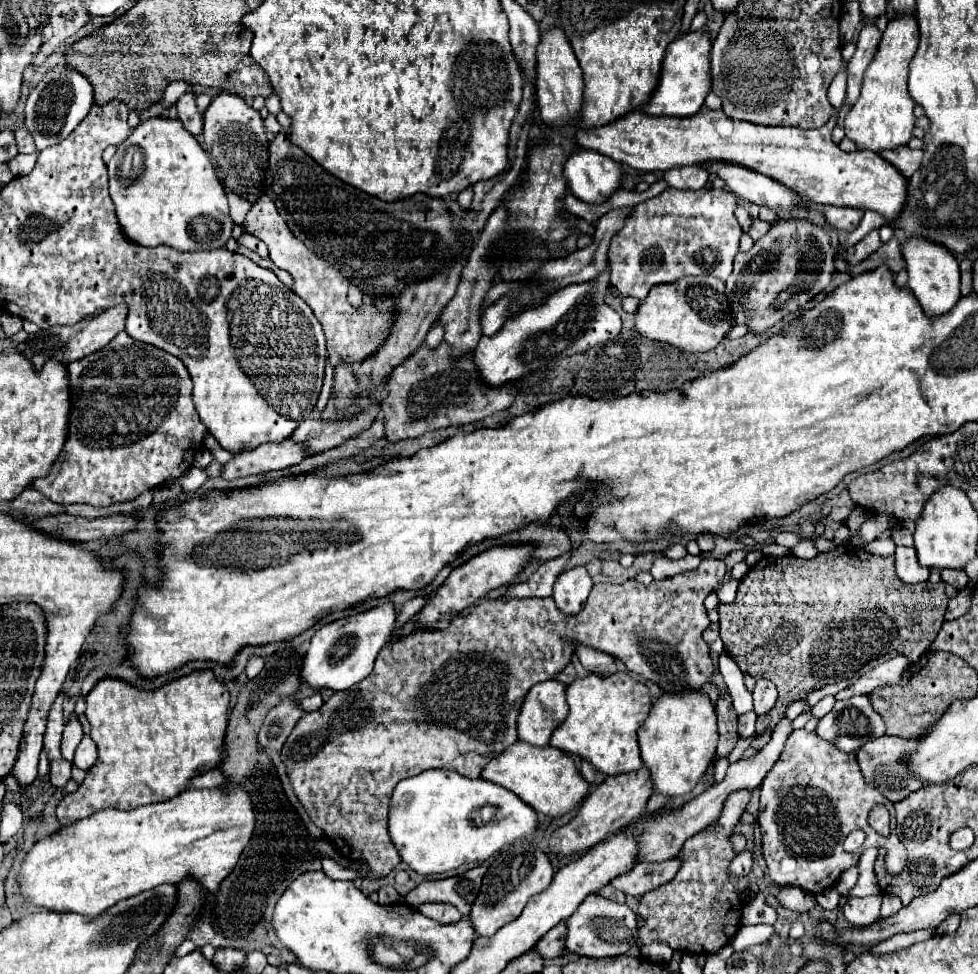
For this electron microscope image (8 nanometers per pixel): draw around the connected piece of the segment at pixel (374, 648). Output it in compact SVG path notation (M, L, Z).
M385 602L369 612L361 612L355 616L347 616L341 620L335 620L323 628L319 628L309 644L309 650L303 658L301 666L301 682L315 690L347 690L353 684L367 678L373 670L375 658L379 650L389 642L389 634L395 626L395 608L391 602Z

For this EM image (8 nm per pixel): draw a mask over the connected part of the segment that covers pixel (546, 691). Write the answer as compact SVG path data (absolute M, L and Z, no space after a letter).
M547 680L529 690L519 714L519 738L533 746L549 744L549 736L565 720L569 712L565 700L565 684L559 680Z

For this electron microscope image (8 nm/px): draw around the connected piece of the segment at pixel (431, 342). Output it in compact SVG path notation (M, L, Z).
M439 324L439 326L433 326L431 330L429 330L429 334L427 334L427 338L425 338L425 344L427 344L427 348L439 348L439 344L443 342L443 326Z

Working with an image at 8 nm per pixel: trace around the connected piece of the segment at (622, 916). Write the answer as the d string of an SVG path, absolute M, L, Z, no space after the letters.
M591 894L567 920L567 950L579 956L589 956L589 958L623 956L629 952L631 946L637 944L637 932L639 932L637 922L639 922L637 914L629 906L611 902L599 894Z

